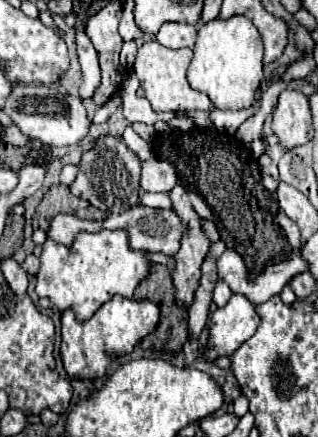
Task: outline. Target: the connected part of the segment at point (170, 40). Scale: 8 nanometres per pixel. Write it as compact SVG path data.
M166 22L162 24L160 32L156 34L156 40L166 48L194 48L198 34L198 26L180 24L180 22Z

